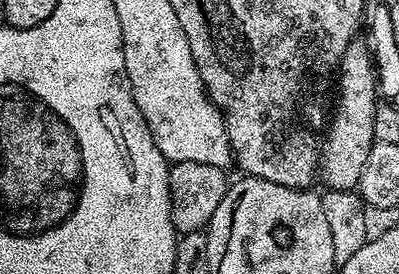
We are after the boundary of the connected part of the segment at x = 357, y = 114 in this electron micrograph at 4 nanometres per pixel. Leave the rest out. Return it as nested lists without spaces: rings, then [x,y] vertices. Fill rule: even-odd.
[[[355,38],[346,46],[338,69],[340,97],[336,100],[336,113],[331,113],[326,128],[326,139],[320,150],[318,176],[328,183],[329,189],[355,189],[362,178],[362,166],[370,155],[374,143],[374,110],[378,103],[376,97],[376,68],[373,53],[360,38]],[[376,67],[376,68],[375,68]]]

